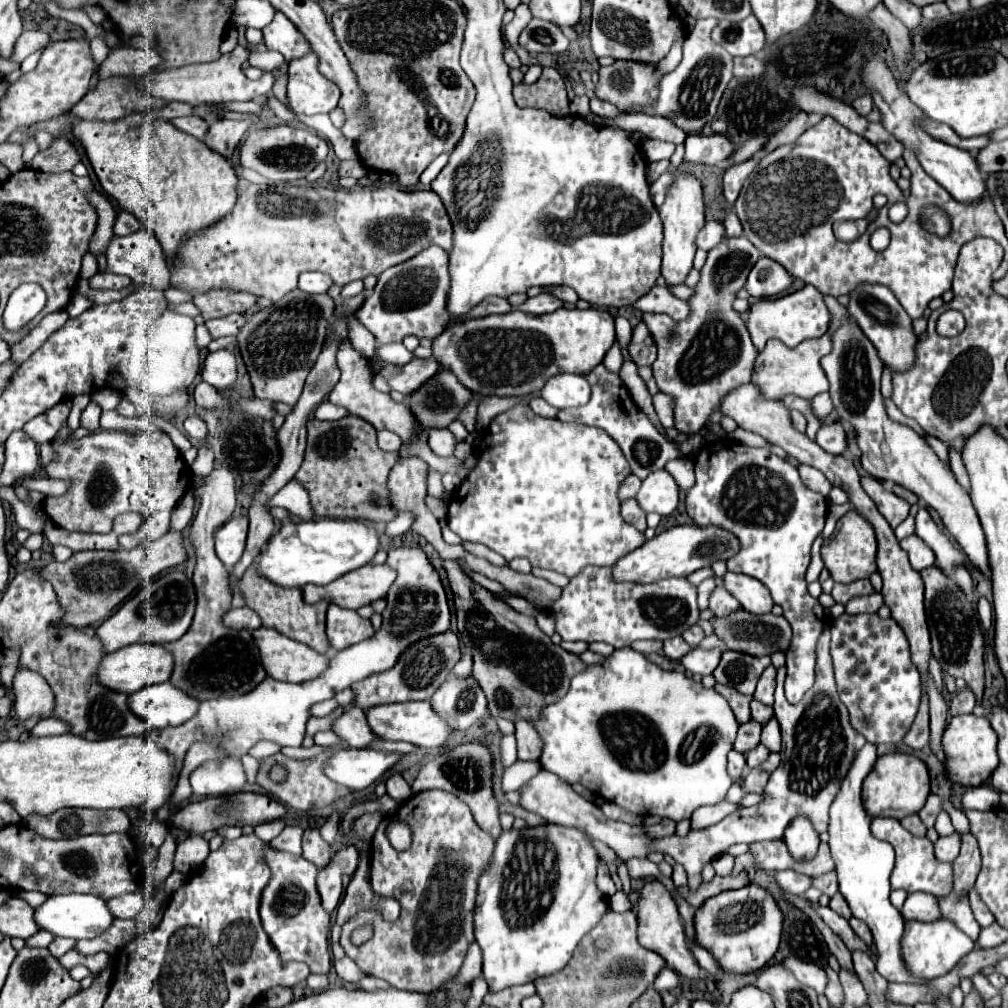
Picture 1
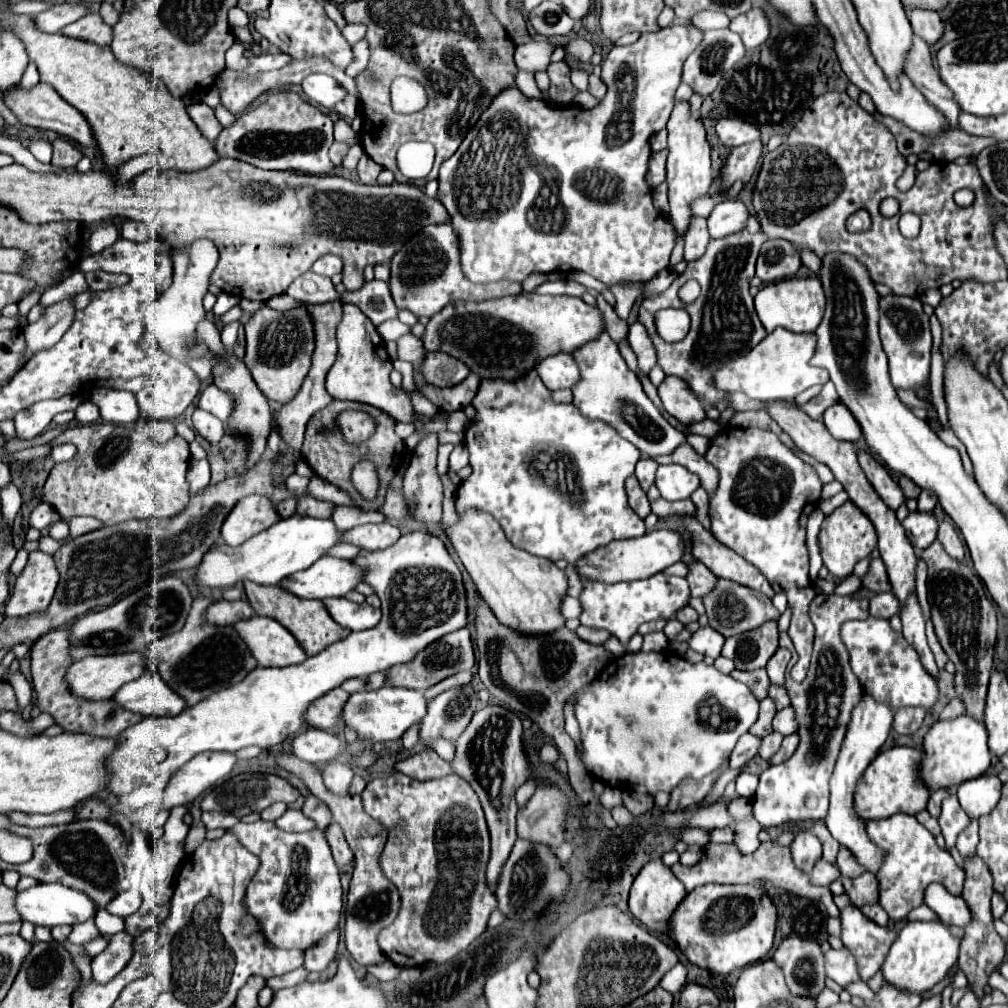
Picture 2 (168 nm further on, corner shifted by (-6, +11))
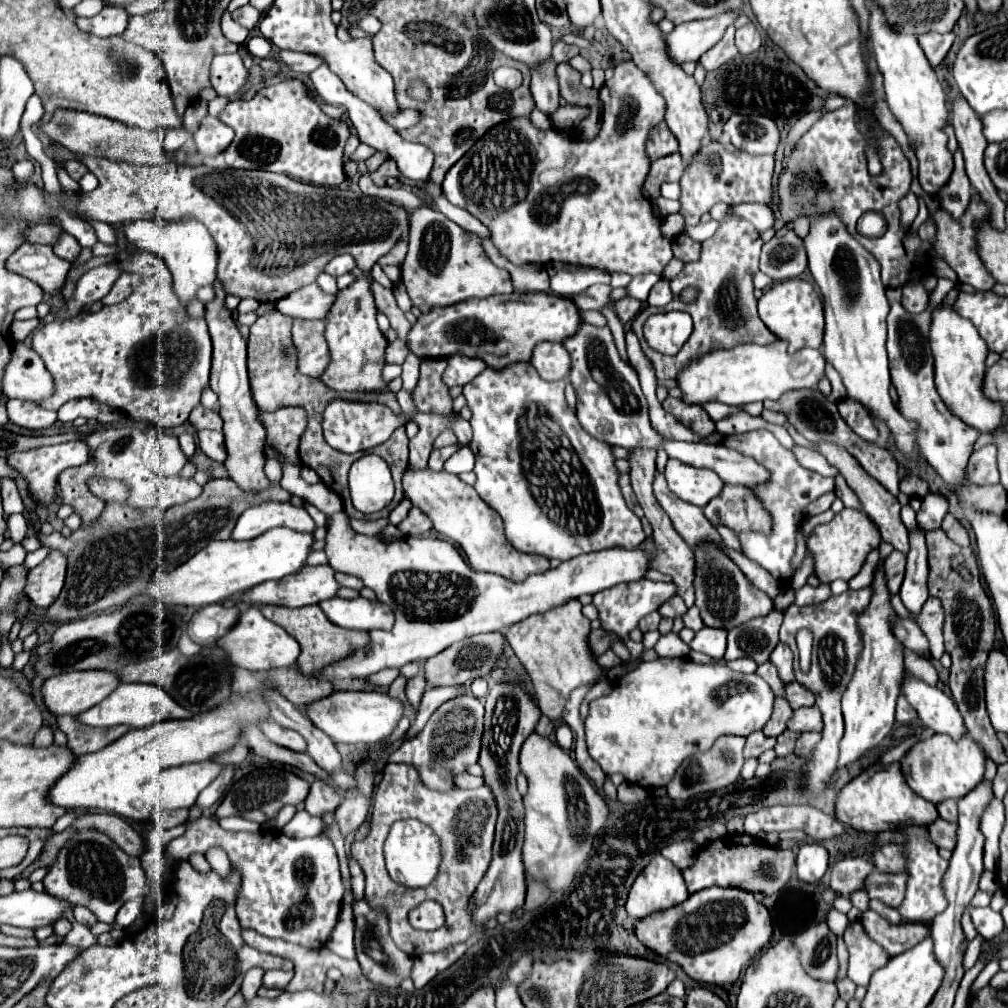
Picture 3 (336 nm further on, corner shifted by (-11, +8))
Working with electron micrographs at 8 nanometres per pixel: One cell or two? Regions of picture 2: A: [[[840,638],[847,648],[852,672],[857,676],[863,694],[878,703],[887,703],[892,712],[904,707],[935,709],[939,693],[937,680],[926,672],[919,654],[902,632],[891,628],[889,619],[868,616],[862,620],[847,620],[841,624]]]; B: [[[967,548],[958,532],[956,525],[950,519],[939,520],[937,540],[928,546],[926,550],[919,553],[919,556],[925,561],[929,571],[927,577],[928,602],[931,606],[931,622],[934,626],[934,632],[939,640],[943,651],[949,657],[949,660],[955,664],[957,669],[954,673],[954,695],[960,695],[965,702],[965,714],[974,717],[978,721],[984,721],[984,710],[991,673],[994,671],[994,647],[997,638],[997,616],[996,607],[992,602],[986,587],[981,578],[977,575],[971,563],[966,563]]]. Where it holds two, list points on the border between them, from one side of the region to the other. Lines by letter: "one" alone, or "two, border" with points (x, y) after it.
A: one
B: two, border (937, 540), (949, 555), (965, 562)

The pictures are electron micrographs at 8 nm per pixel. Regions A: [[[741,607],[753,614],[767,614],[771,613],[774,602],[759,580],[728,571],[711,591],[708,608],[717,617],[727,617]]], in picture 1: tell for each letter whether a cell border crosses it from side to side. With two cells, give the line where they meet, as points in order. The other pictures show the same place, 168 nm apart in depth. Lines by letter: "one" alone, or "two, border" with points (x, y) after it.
A: two, border (719, 583), (731, 595), (742, 606)

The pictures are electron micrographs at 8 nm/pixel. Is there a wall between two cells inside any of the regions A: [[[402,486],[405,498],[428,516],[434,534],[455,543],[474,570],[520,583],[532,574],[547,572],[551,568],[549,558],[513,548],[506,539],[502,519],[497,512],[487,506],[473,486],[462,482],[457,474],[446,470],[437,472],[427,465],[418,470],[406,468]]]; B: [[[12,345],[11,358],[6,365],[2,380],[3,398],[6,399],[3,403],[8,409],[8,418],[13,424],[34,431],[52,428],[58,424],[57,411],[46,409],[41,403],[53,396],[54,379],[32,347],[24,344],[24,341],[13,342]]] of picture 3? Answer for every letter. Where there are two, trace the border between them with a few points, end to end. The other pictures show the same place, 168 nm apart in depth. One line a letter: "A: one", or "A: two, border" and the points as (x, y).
A: one
B: two, border (6, 399), (19, 398), (40, 404)

